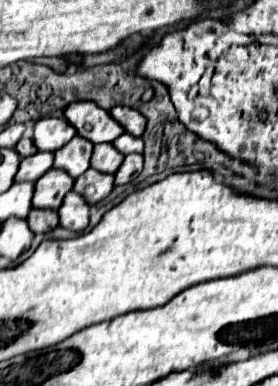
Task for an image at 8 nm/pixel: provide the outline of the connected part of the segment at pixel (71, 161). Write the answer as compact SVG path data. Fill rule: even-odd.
M76 135L62 149L54 151L54 167L70 173L72 179L76 179L90 167L90 155L92 155L92 143Z

